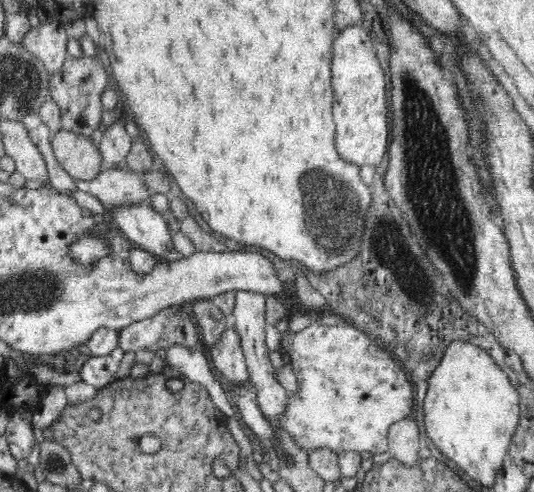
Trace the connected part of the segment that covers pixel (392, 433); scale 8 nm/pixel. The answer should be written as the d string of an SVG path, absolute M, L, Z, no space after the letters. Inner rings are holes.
M411 418L399 420L389 426L387 432L388 452L393 459L411 465L419 459L419 428Z

